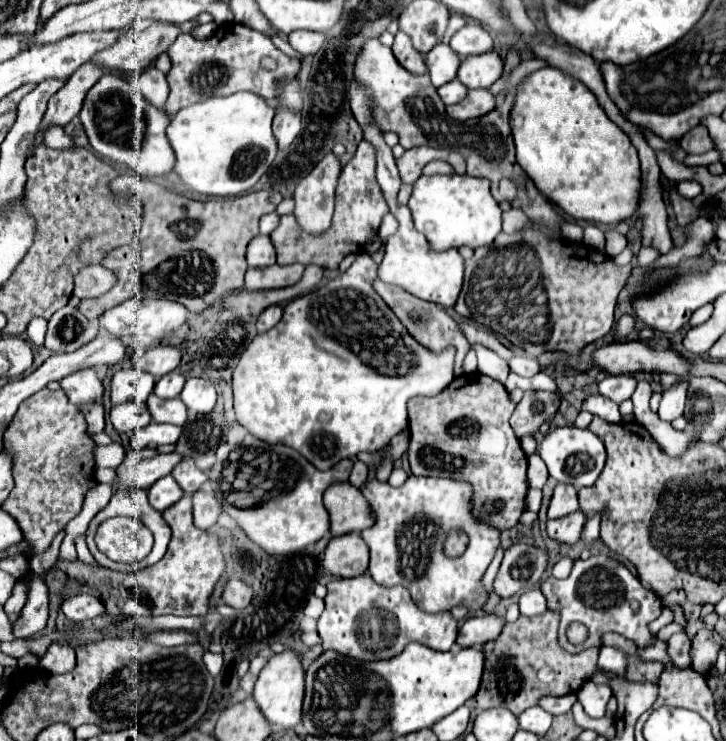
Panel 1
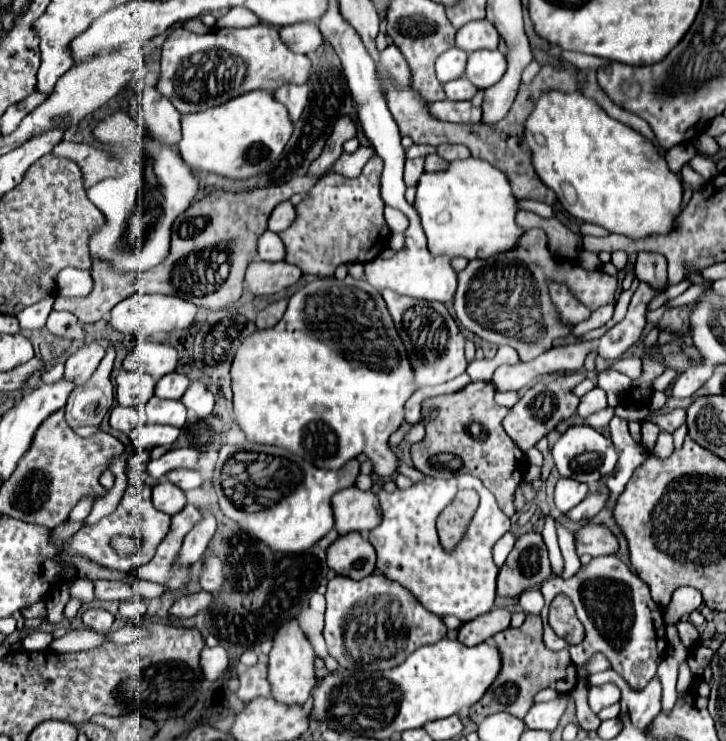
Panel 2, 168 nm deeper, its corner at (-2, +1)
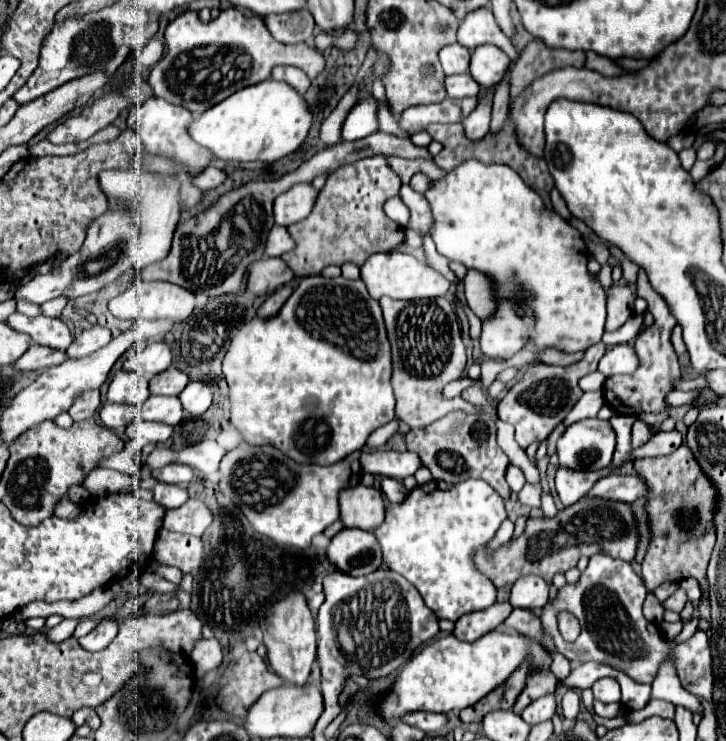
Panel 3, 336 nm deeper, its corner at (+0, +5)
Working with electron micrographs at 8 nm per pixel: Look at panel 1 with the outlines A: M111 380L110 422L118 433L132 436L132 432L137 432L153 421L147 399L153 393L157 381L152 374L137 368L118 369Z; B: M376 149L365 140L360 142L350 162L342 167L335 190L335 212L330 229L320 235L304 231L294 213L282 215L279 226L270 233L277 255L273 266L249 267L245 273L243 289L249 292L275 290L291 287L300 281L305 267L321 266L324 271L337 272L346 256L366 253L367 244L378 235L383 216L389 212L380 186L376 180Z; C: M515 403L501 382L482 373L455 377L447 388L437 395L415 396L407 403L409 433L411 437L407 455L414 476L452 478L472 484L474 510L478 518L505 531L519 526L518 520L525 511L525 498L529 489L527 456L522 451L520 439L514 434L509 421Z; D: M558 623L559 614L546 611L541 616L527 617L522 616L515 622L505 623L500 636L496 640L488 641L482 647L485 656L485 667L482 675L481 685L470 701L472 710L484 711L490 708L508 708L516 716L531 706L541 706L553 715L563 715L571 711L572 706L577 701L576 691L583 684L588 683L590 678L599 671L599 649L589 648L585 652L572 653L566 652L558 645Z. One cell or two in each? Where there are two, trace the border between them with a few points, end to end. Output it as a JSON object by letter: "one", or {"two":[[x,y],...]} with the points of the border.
{"A":{"two":[[146,403],[131,400],[112,405]]},"B":{"two":[[277,263],[289,264],[299,262],[305,266]]},"C":"one","D":{"two":[[574,693],[543,695],[537,701],[538,704]]}}

